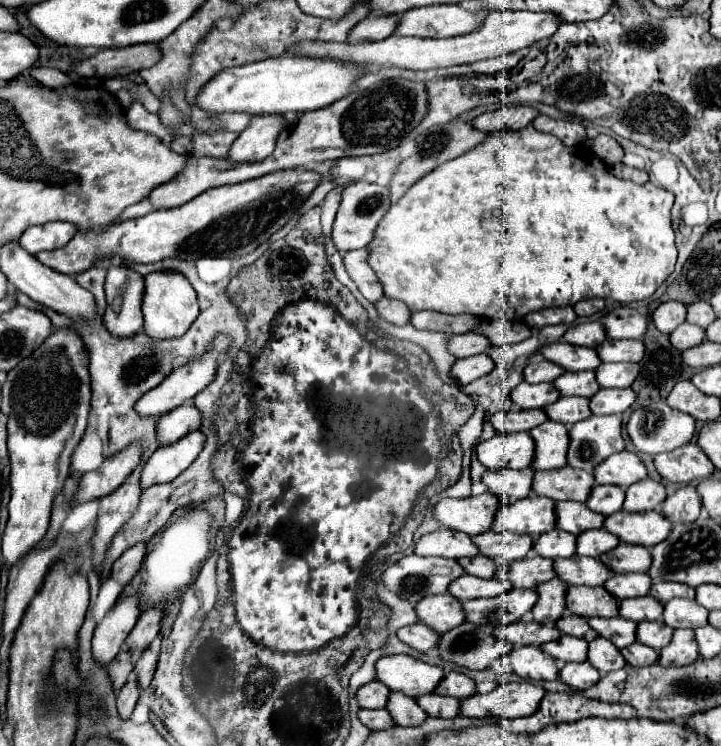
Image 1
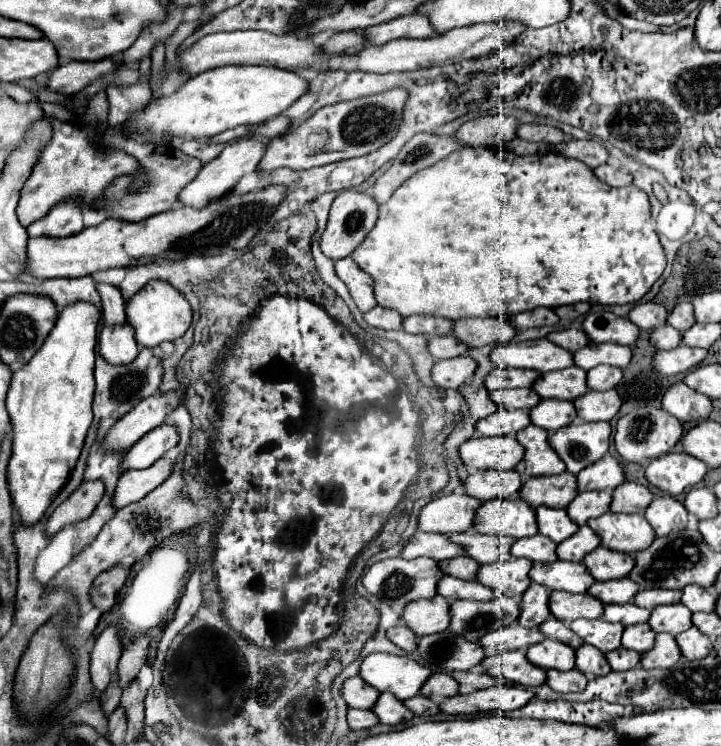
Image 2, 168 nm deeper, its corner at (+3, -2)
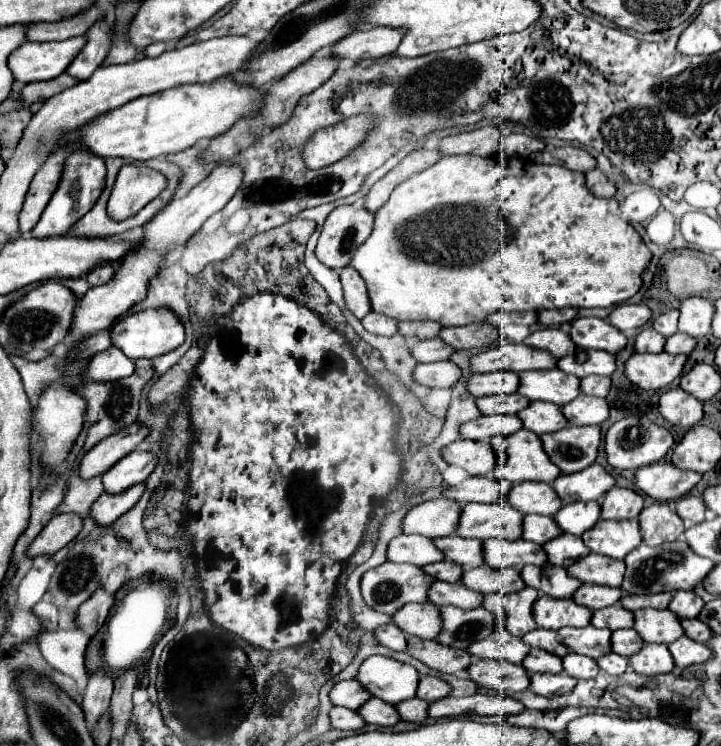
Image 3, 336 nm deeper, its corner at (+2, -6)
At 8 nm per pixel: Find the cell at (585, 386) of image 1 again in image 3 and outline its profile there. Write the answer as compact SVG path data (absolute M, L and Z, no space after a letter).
M559 369L521 371L517 393L529 401L549 401L563 407L579 395L579 379Z

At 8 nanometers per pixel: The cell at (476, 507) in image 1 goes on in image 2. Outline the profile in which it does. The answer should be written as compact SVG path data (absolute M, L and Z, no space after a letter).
M442 495L438 499L432 499L420 513L418 525L422 531L430 533L462 533L470 531L474 525L476 509L482 505L482 501L462 495Z

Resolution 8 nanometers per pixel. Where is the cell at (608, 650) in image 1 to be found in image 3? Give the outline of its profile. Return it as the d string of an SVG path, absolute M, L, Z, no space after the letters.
M567 653L563 657L563 671L573 679L595 679L599 667L591 657L583 657L579 653Z

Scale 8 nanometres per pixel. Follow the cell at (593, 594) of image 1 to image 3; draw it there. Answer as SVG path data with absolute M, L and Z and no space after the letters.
M539 597L533 605L533 617L539 627L557 631L565 625L569 627L589 625L591 611L569 599L555 601L553 597Z

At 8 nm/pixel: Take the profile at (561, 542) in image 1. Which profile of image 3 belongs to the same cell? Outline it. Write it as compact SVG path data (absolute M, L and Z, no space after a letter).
M487 539L483 541L483 555L485 563L497 569L515 567L521 569L523 565L543 565L547 563L547 557L543 557L541 545L517 539Z

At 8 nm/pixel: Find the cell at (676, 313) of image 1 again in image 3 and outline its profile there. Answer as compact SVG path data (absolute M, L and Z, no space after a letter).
M643 303L641 305L619 305L607 317L607 321L623 333L647 325L649 319L651 319L651 311Z

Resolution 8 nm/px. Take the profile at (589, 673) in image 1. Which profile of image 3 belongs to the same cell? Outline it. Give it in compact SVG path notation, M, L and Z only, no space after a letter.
M533 673L529 677L529 691L541 697L553 697L573 691L577 681L573 677L567 677L567 673Z

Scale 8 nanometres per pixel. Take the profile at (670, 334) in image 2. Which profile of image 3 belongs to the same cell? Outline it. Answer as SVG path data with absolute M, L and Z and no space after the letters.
M645 325L639 335L635 337L635 351L637 353L661 353L663 351L663 337L651 329L651 325Z

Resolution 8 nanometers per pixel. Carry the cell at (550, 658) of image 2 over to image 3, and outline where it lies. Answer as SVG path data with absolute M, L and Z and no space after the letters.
M531 649L521 665L525 667L525 671L529 675L531 673L559 673L559 671L563 671L561 659L551 653L543 653L541 649Z

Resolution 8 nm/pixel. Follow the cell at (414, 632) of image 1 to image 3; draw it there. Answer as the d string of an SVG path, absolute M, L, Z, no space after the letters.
M393 623L377 627L373 635L375 635L377 643L381 643L381 645L385 645L389 649L395 649L395 651L405 651L407 649L407 637L405 637L405 633L399 627L395 627Z

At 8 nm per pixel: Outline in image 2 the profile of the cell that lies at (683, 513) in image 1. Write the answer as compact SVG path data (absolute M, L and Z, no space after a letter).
M660 495L660 497L656 497L648 505L646 519L654 527L656 535L662 537L662 535L686 529L688 511L682 505L682 501L678 501L676 497L672 497L672 495Z

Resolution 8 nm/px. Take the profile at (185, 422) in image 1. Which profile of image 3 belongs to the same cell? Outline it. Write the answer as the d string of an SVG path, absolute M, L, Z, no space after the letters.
M137 449L117 461L107 473L103 473L103 489L105 493L123 493L125 489L143 483L151 471L155 469L157 457L145 449Z

